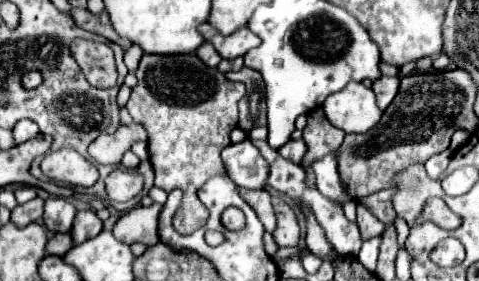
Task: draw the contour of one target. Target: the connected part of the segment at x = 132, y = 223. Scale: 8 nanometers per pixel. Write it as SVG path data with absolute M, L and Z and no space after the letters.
M152 203L150 207L134 207L132 211L124 213L112 233L122 243L144 243L144 245L156 245L158 239L158 213L162 205Z

